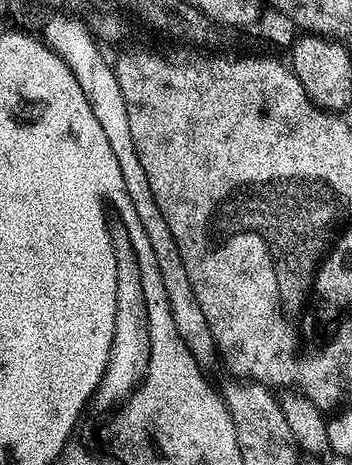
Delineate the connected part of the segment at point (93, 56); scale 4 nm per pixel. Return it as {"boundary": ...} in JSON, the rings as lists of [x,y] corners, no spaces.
{"boundary":[[[55,21],[53,23],[50,42],[55,49],[62,55],[62,58],[69,62],[73,71],[77,73],[77,79],[84,89],[85,96],[88,97],[89,105],[93,107],[97,119],[99,119],[106,138],[110,141],[114,156],[118,161],[118,167],[122,173],[121,189],[128,198],[129,209],[144,208],[144,180],[147,179],[146,170],[143,169],[142,163],[136,152],[132,133],[130,131],[130,122],[128,110],[124,102],[123,91],[116,78],[116,73],[103,58],[103,51],[96,43],[96,40],[90,37],[87,28],[78,21]]]}

